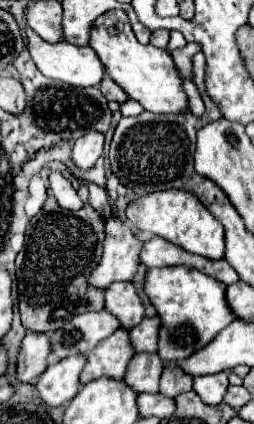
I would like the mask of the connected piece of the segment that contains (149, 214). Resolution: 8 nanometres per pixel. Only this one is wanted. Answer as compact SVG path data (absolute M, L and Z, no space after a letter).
M163 190L163 192L153 192L133 200L127 206L127 218L133 224L137 224L137 228L147 230L155 236L161 236L167 242L181 246L187 252L205 256L209 260L221 260L225 254L223 226L209 214L207 208L203 208L203 214L201 214L201 208L203 206L199 198L195 198L195 194L189 194L185 190Z

